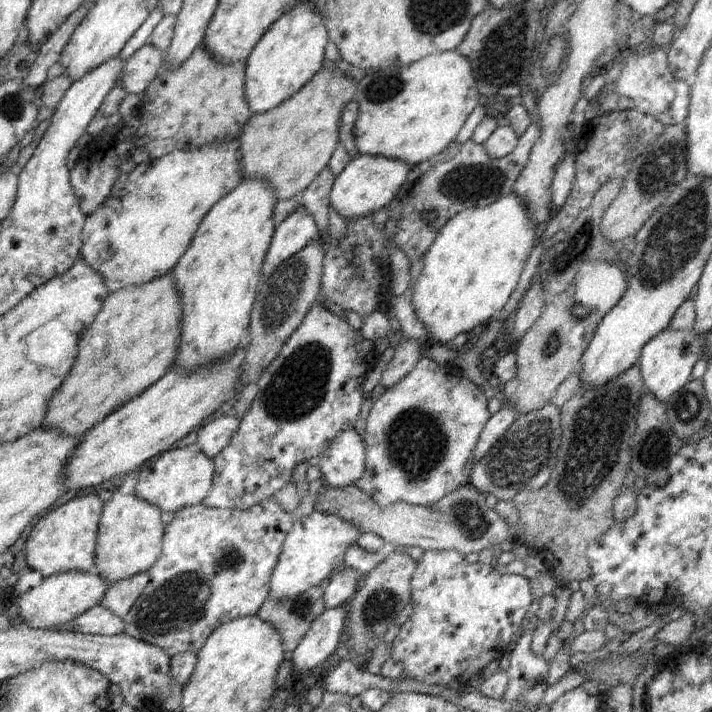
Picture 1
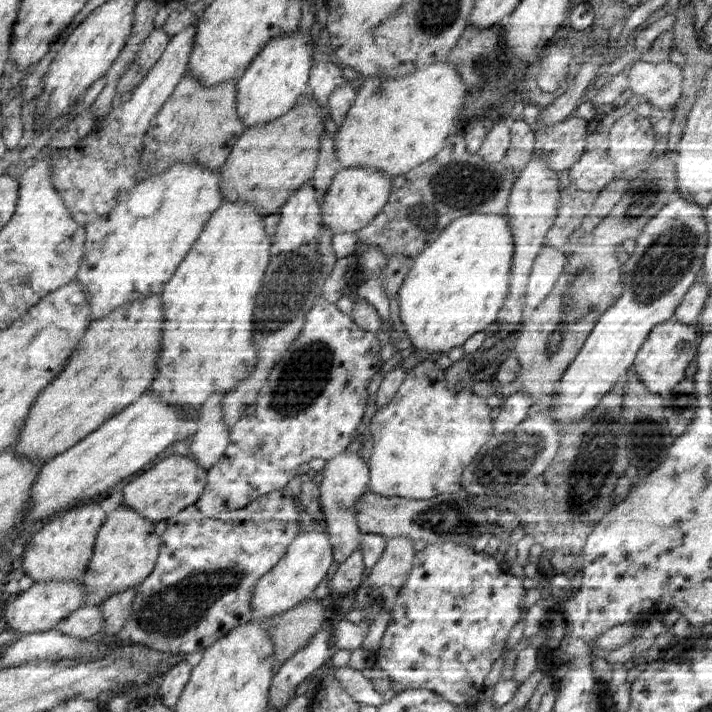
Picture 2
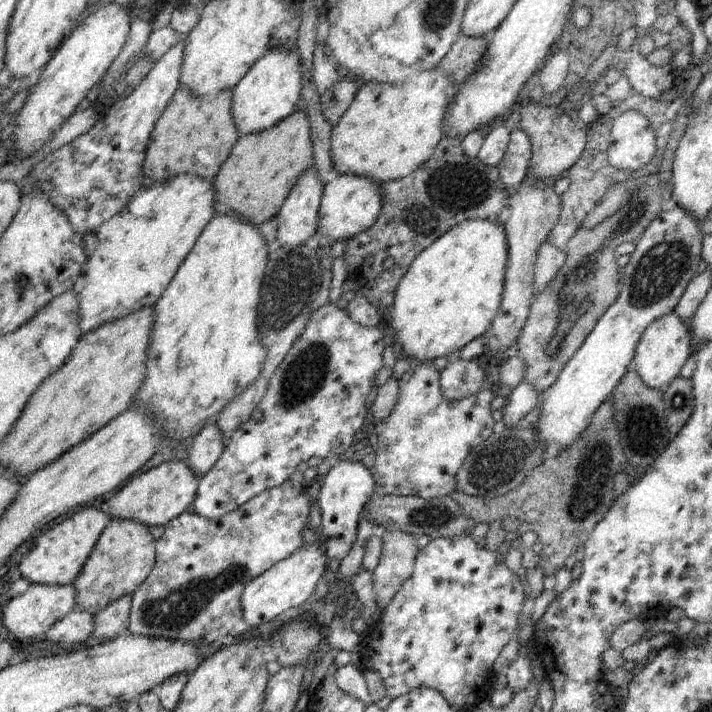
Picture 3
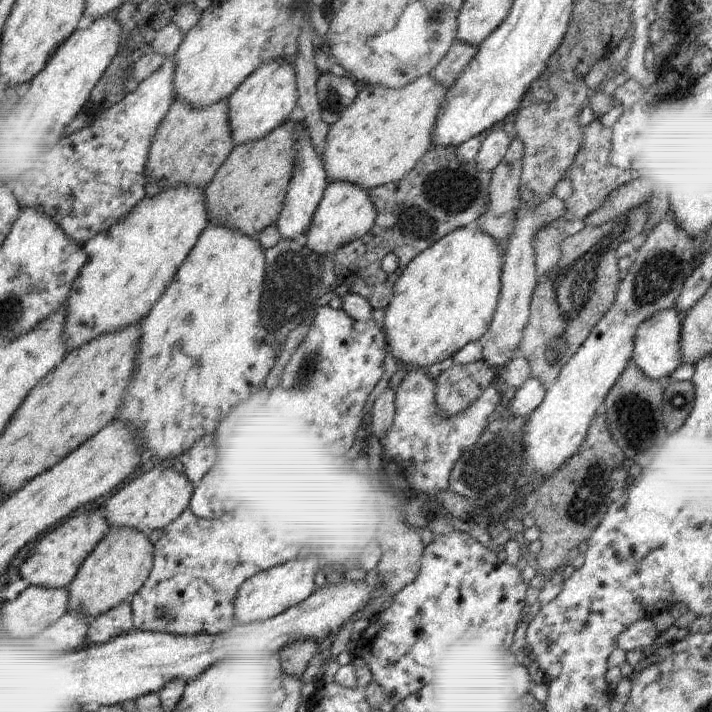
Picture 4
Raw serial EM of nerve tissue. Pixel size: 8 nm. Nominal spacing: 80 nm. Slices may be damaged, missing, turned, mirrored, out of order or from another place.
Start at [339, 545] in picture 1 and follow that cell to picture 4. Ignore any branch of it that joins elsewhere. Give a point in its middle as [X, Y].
[270, 593]

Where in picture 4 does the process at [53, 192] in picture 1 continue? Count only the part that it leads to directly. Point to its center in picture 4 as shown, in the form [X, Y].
[30, 279]

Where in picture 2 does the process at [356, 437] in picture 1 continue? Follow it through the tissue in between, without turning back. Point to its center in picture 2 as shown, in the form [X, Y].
[345, 479]

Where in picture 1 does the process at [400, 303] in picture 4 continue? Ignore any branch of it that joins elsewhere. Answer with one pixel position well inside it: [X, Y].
[469, 273]

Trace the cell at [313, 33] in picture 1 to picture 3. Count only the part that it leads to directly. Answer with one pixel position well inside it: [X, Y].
[271, 92]

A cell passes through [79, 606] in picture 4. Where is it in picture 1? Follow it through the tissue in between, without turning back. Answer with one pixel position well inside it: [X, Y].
[131, 532]

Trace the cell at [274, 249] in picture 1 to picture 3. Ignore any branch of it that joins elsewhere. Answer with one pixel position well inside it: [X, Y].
[298, 221]

